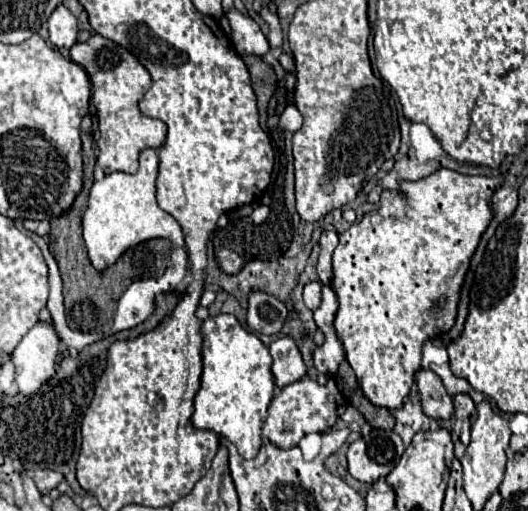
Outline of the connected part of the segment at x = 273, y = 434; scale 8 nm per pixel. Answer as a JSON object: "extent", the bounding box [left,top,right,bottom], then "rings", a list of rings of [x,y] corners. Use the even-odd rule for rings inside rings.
{"extent":[263,376,343,450],"rings":[[[305,376],[303,380],[293,382],[279,390],[279,394],[273,398],[269,406],[269,416],[263,422],[263,436],[267,436],[273,446],[279,446],[283,450],[297,446],[305,434],[327,432],[339,418],[337,414],[339,404],[343,404],[343,396],[337,392],[337,388],[329,390],[327,386],[321,386]]]}

